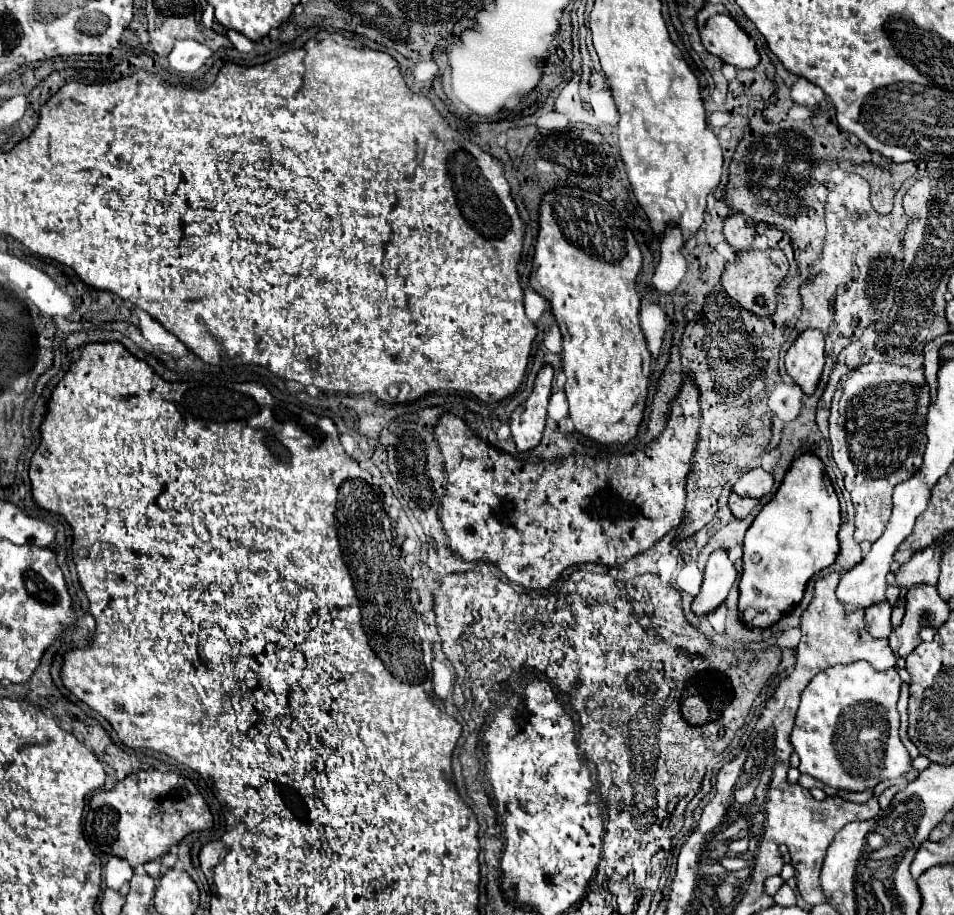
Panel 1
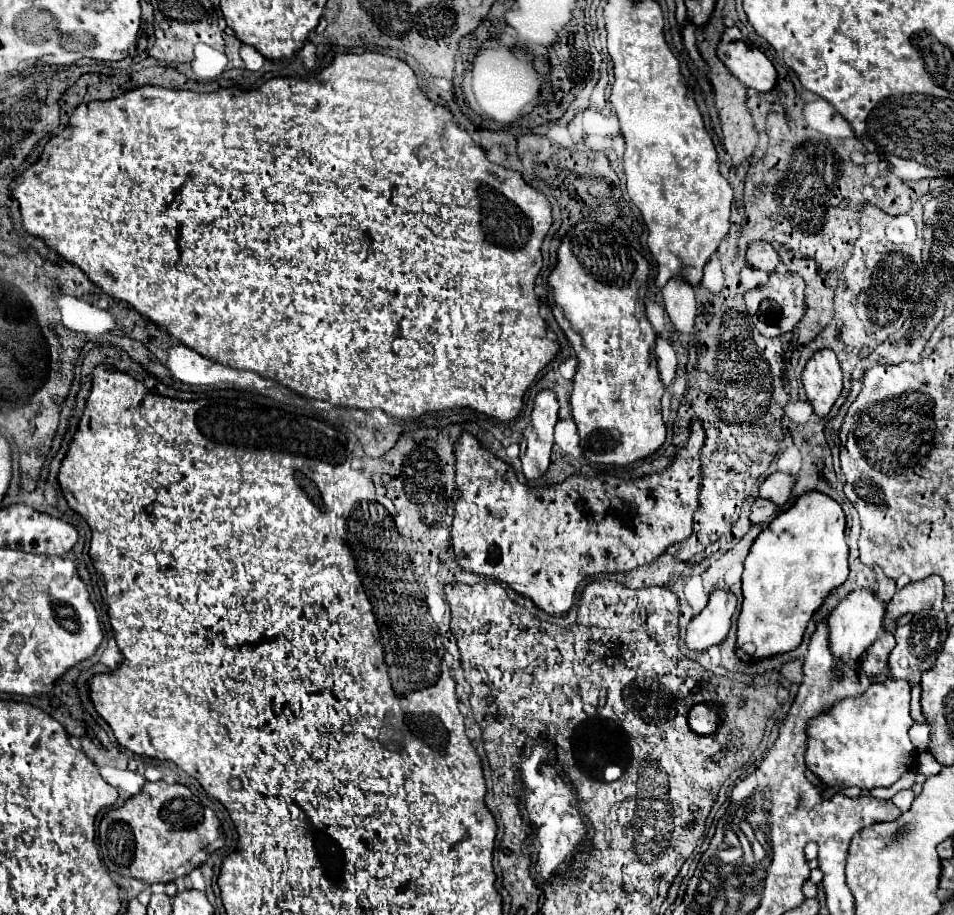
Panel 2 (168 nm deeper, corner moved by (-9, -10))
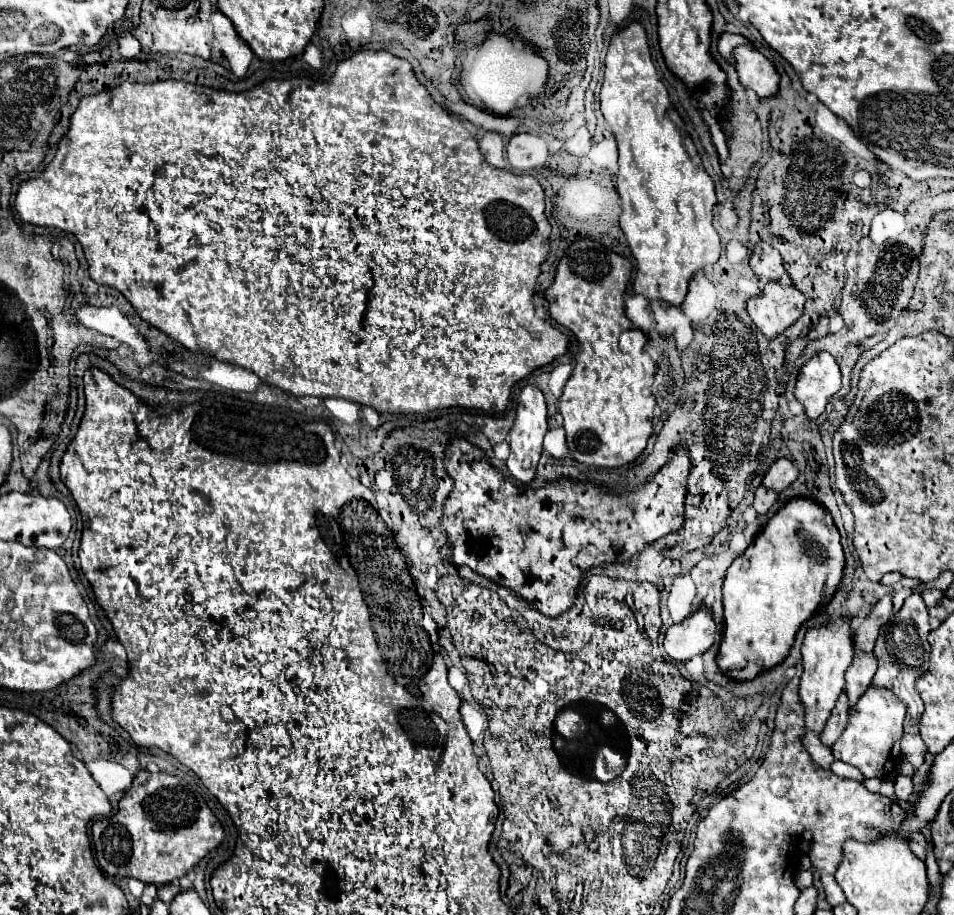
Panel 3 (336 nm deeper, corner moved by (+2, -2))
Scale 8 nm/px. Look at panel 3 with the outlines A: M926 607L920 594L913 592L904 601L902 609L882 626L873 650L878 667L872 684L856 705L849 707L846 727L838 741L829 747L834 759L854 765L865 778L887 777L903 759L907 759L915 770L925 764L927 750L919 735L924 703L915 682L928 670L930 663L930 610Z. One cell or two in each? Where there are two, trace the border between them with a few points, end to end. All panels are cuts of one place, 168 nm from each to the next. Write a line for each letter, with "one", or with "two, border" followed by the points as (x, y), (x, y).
A: two, border (870, 684), (889, 688), (906, 707), (900, 739), (900, 752), (903, 758)

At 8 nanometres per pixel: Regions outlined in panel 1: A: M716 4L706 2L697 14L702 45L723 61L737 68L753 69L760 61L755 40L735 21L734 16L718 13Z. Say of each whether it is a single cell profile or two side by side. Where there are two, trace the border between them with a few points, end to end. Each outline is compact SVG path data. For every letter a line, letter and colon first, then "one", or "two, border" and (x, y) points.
A: one

